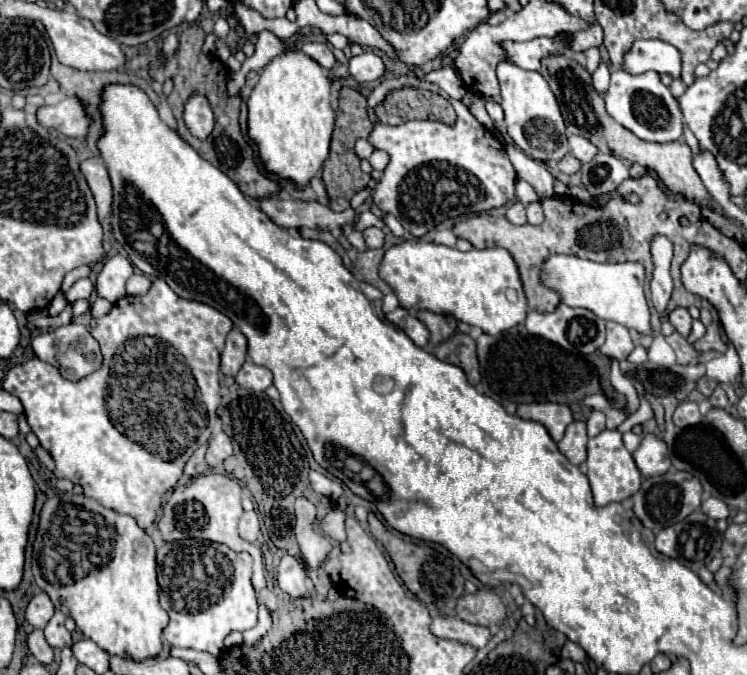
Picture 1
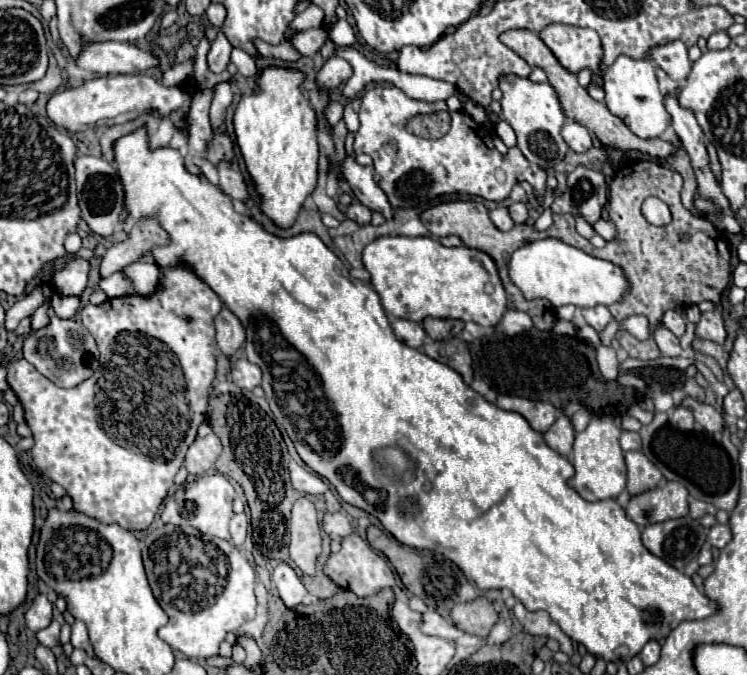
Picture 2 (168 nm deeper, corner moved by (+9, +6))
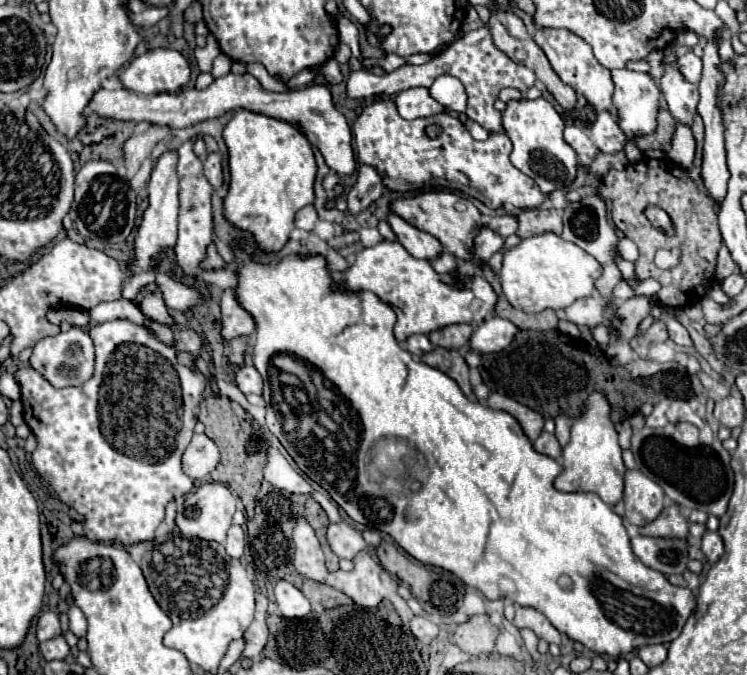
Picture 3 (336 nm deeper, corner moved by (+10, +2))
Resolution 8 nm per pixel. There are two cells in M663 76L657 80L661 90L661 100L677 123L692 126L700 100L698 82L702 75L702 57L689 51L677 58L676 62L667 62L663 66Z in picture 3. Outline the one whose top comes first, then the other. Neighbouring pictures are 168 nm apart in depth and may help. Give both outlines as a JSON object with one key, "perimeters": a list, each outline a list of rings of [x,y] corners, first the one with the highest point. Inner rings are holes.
{"perimeters":[[[[689,51],[676,60],[677,67],[681,71],[681,75],[685,76],[688,82],[698,84],[702,75],[702,57],[695,55],[693,51]]],[[[667,62],[663,66],[663,76],[657,80],[661,90],[661,100],[665,103],[670,115],[674,116],[677,123],[692,126],[693,118],[697,113],[700,100],[698,84],[688,82],[677,67],[676,62]]]]}

